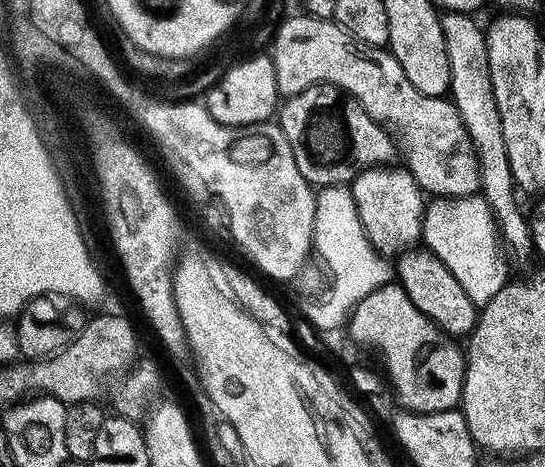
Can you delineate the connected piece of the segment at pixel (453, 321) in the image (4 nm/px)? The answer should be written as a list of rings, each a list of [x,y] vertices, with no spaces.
[[[414,248],[405,251],[395,262],[395,278],[399,285],[405,289],[411,304],[423,316],[427,316],[438,328],[445,331],[450,336],[468,336],[473,333],[473,328],[477,324],[479,307],[463,292],[463,284],[451,276],[447,264],[434,256],[432,250],[428,248]]]

